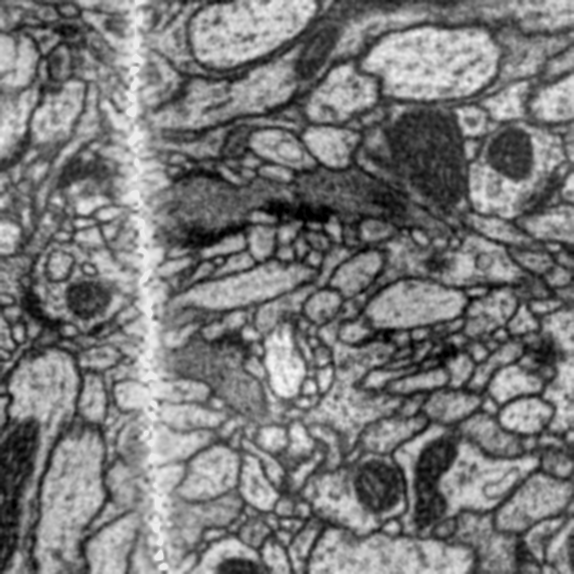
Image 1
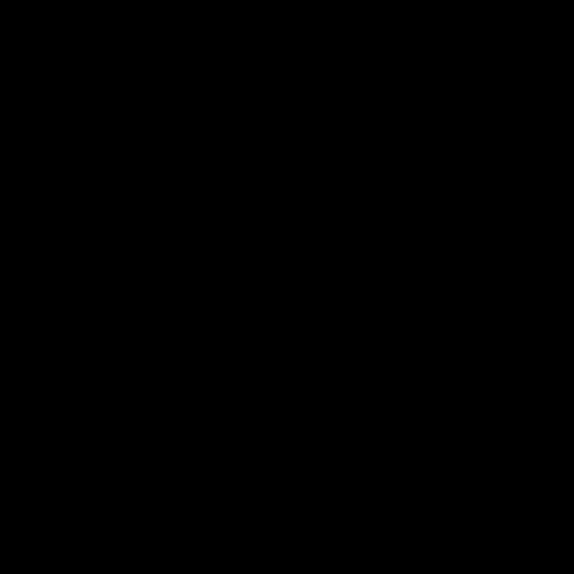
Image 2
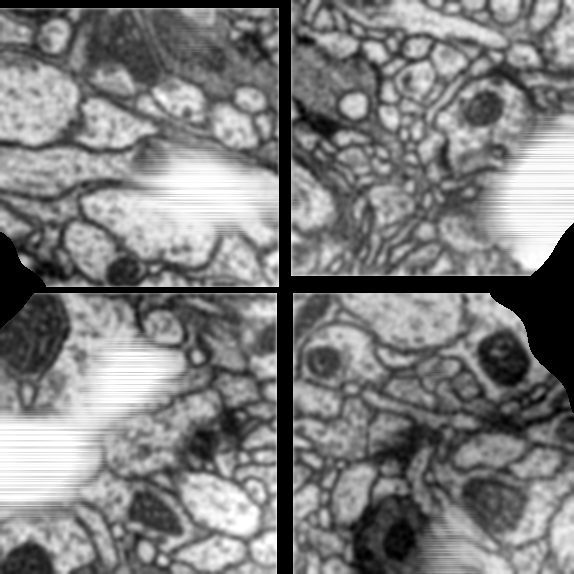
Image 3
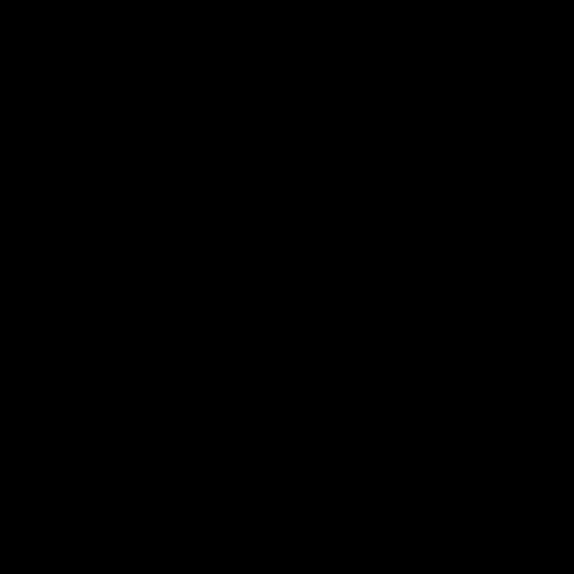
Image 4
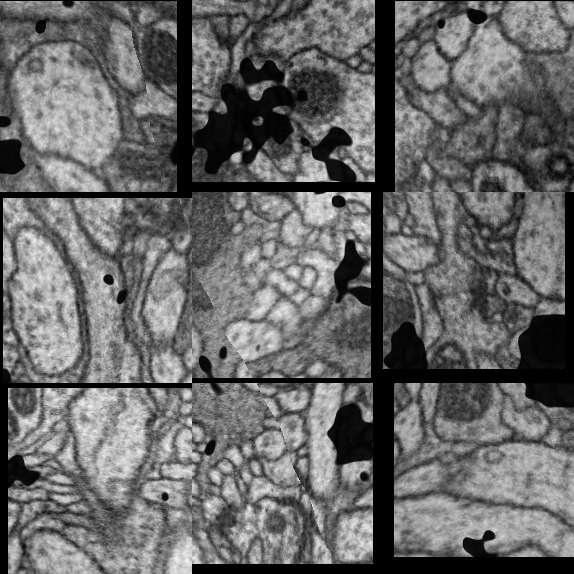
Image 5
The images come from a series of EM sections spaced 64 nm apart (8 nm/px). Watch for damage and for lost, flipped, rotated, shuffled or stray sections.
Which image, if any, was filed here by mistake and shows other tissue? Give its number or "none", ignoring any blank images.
none

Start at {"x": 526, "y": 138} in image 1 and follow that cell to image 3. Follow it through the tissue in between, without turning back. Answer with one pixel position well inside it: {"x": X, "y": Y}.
{"x": 37, "y": 548}

